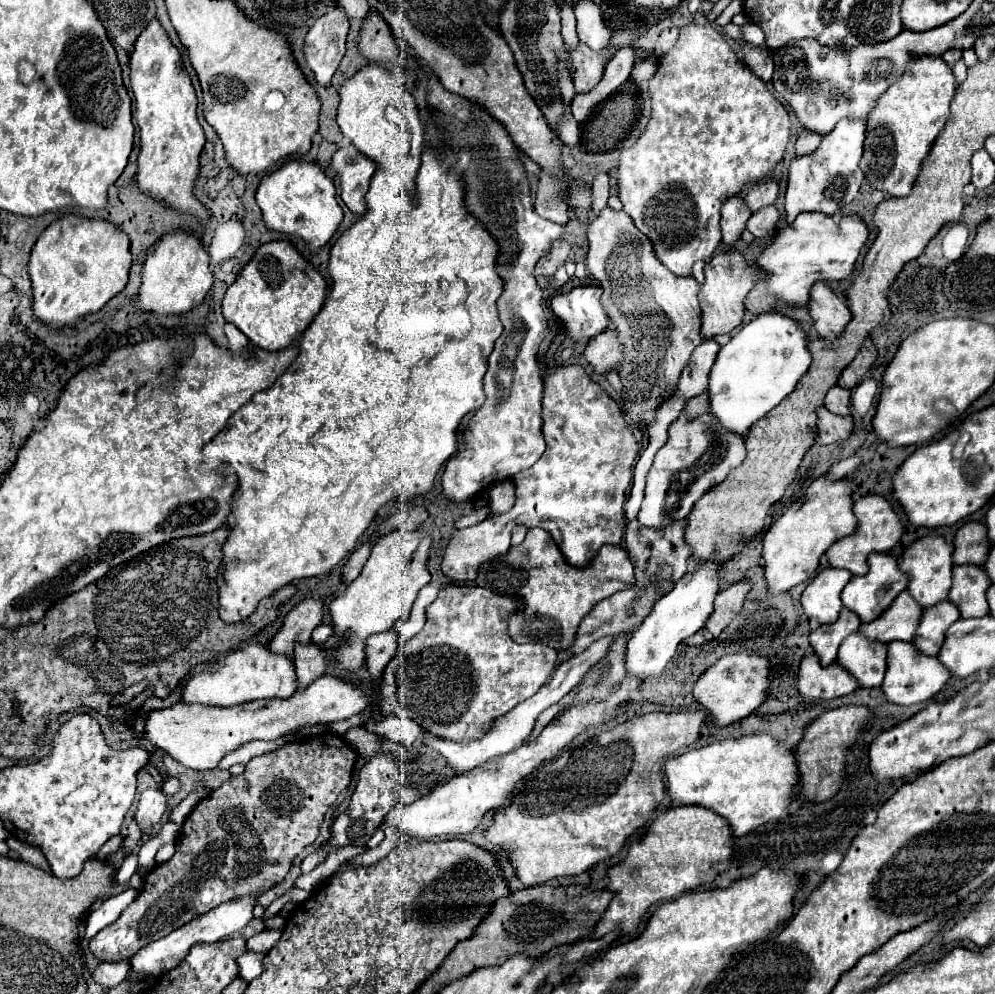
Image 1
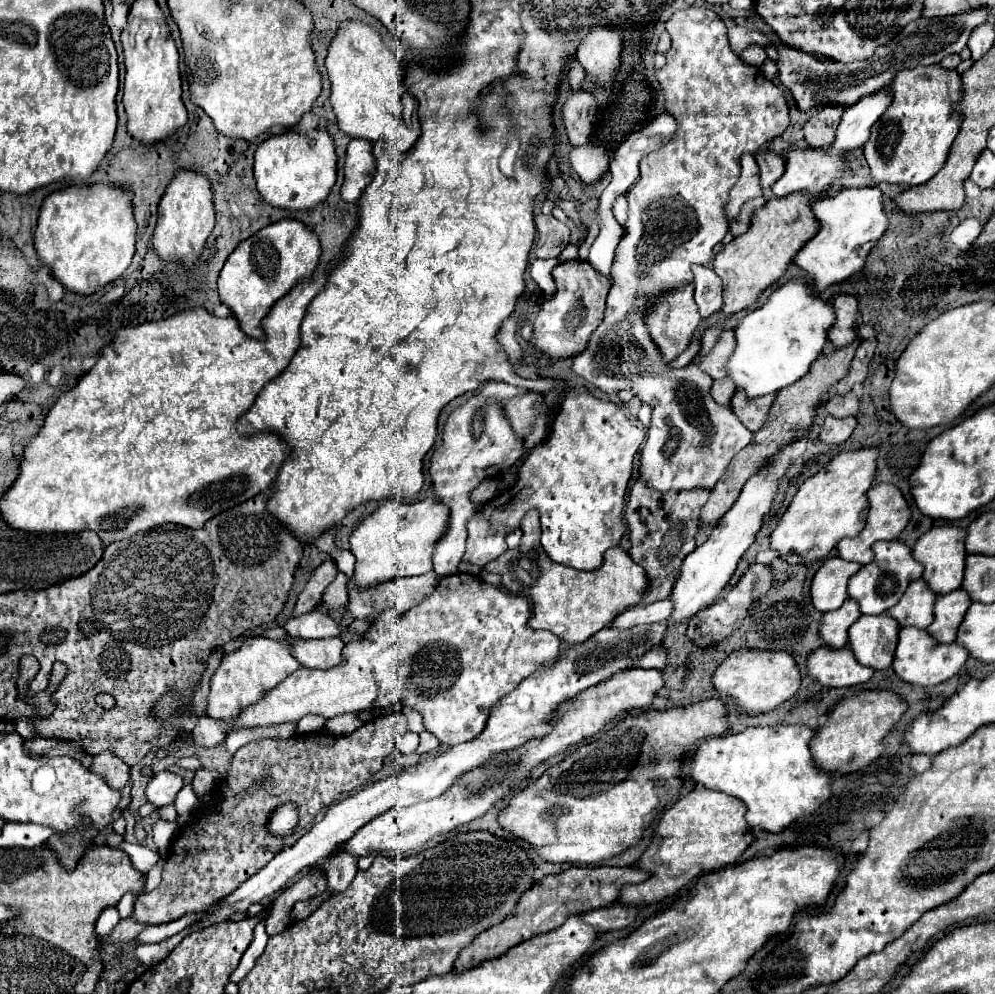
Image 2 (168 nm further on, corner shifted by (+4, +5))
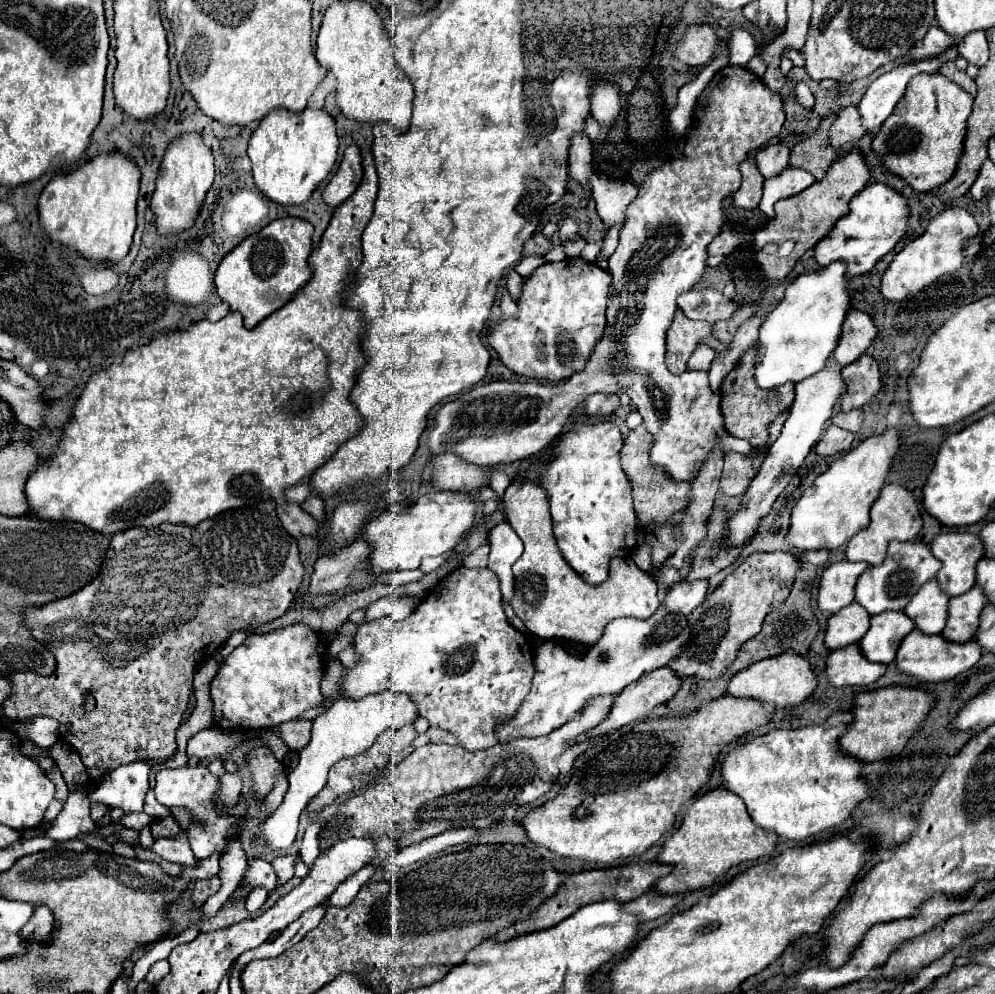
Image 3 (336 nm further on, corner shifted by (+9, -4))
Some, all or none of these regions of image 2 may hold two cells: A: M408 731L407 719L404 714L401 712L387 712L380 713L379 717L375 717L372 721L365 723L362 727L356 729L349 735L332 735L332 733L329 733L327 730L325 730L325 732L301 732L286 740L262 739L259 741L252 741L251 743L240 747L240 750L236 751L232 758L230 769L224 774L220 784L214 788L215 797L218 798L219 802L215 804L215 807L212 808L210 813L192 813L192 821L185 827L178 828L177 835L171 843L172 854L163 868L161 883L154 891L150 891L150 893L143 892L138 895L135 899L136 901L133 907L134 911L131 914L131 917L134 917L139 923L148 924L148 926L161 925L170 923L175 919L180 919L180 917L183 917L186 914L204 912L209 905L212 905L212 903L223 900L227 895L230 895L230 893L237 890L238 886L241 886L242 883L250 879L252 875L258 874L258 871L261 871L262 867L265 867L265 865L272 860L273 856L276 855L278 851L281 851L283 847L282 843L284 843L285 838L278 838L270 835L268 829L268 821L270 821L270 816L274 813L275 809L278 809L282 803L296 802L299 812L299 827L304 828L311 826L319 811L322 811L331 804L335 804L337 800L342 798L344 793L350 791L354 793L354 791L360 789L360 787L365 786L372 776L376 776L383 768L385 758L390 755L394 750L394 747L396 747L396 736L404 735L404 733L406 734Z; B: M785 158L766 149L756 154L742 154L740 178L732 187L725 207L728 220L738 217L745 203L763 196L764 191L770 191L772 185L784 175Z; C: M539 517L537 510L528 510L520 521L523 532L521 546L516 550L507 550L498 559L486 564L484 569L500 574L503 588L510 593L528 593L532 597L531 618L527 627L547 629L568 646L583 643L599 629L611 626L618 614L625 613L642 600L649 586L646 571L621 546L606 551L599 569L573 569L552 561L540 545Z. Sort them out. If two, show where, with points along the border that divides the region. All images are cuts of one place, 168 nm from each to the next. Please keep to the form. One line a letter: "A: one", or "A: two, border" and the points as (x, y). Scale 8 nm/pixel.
A: one
B: two, border (755, 154), (754, 160), (759, 170), (759, 182), (764, 190)
C: one

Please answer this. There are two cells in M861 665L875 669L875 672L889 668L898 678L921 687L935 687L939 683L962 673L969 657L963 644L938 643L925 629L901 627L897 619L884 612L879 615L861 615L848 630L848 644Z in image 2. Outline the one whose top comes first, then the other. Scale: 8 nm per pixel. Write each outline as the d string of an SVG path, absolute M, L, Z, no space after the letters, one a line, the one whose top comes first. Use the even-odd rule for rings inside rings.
M884 612L861 615L848 630L848 644L861 665L875 672L891 668L899 639L900 624Z
M901 627L899 639L891 666L893 674L898 678L921 687L935 687L939 683L949 681L950 678L962 673L964 663L968 659L969 653L958 642L938 643L934 637L925 629L918 627Z

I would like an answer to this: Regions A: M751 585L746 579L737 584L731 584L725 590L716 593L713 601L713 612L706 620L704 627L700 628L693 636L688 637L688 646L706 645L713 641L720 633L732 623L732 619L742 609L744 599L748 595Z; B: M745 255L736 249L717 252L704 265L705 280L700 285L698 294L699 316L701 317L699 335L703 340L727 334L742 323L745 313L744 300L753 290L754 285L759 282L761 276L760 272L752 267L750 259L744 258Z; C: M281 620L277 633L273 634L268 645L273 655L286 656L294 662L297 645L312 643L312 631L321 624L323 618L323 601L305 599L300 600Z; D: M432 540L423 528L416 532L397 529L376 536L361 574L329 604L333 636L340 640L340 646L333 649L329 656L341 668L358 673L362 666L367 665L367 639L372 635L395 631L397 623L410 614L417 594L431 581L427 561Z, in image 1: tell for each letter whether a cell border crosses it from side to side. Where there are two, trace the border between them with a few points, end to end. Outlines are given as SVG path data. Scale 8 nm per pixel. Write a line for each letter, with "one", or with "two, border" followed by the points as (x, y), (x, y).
A: one
B: one
C: one
D: one

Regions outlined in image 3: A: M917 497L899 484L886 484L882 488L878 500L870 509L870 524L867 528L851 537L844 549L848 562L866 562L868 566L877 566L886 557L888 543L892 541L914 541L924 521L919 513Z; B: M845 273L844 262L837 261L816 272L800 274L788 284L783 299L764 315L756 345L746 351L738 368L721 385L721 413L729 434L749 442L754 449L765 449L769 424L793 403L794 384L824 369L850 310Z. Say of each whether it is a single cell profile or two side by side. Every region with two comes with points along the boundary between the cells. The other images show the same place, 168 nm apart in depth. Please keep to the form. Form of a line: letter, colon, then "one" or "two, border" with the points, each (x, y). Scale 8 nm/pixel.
A: one
B: two, border (756, 345), (753, 356), (755, 383), (762, 389), (770, 389), (787, 382), (793, 384)

